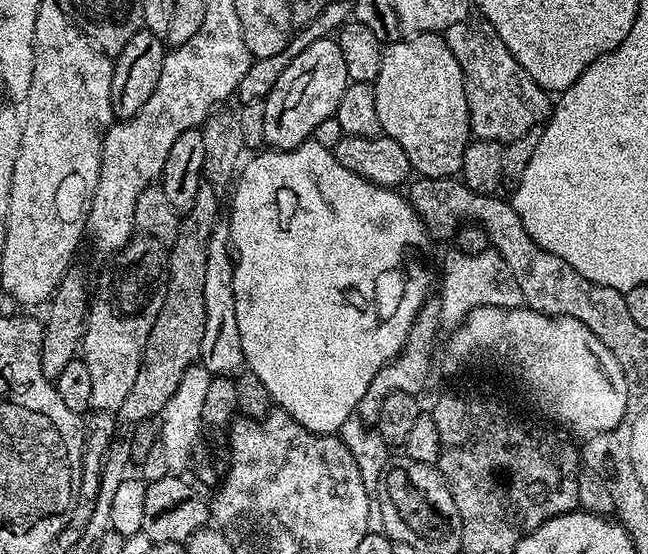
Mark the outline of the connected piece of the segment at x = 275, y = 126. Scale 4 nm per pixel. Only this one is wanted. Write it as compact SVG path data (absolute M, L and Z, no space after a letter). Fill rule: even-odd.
M339 39L310 42L310 46L306 46L306 50L302 50L286 70L282 70L282 78L274 82L263 99L266 110L264 144L272 150L283 150L305 143L316 127L326 122L326 118L335 116L338 102L342 102L342 94L349 83Z

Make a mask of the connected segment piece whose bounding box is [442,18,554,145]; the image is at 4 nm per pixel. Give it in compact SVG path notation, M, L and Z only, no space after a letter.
M469 18L454 22L454 26L447 28L442 35L464 71L470 124L475 139L497 140L506 145L514 138L522 138L526 130L541 127L552 115L553 97L538 86L522 66L518 66L506 42L498 38L498 30L494 30L487 20Z

